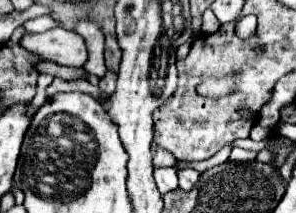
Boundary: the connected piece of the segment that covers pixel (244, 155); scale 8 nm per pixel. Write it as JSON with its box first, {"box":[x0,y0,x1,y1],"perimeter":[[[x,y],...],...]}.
{"box":[228,147,256,163],"perimeter":[[[234,147],[228,161],[238,161],[238,163],[254,161],[256,159],[256,151],[249,151],[240,147]]]}

